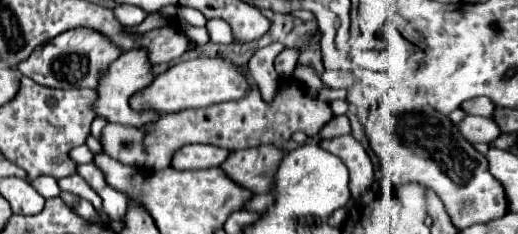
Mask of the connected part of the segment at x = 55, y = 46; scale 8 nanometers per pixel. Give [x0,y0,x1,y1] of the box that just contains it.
[17,29,119,89]

